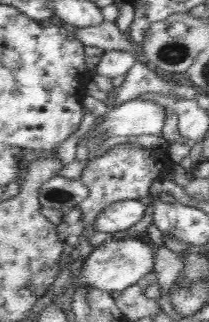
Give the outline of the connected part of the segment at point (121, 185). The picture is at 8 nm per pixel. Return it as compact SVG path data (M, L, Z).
M132 142L117 144L103 156L88 161L81 180L90 194L76 207L82 211L85 233L95 231L98 214L106 210L110 204L137 200L141 196L150 195L150 186L154 184L154 180L165 179L165 174L172 164L166 148L144 148Z

